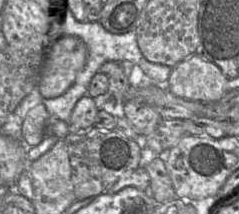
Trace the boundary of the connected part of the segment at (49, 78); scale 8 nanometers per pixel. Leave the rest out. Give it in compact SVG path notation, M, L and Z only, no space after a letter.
M62 36L48 41L37 85L44 98L64 94L74 83L87 60L87 46L74 36Z

